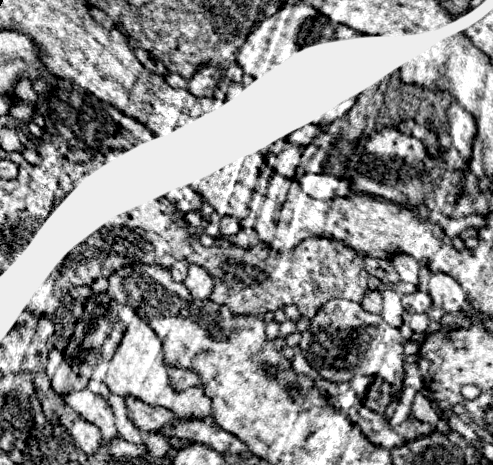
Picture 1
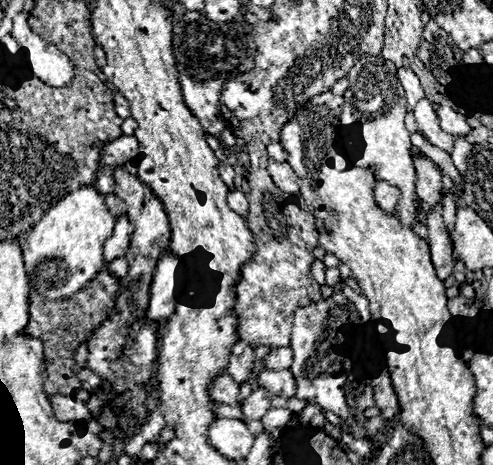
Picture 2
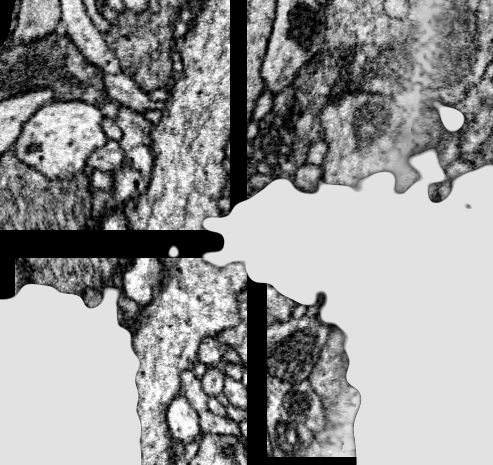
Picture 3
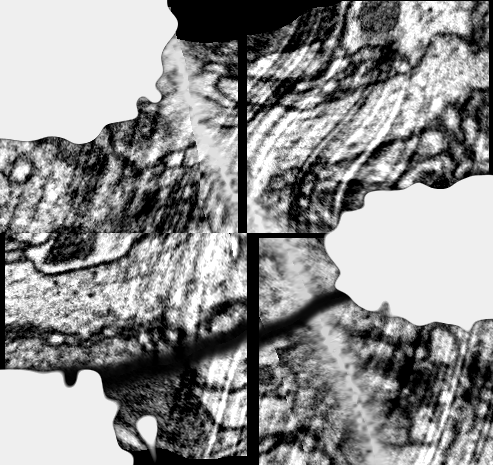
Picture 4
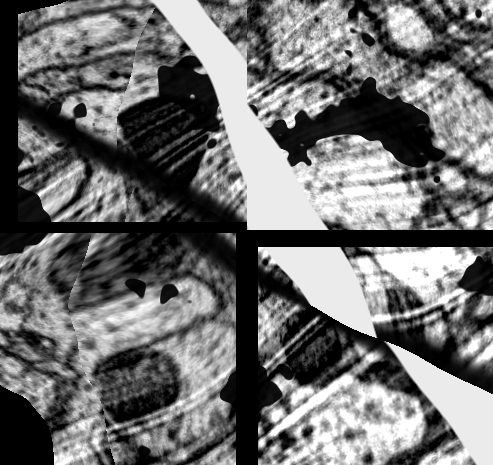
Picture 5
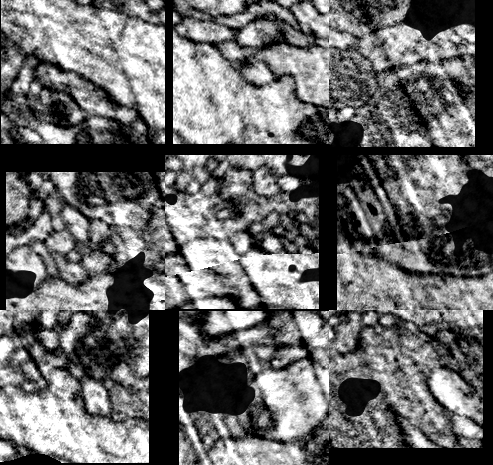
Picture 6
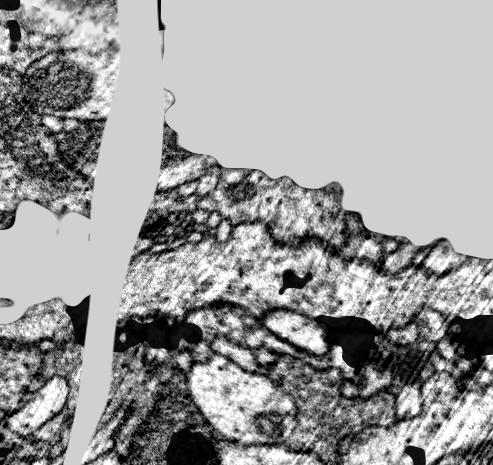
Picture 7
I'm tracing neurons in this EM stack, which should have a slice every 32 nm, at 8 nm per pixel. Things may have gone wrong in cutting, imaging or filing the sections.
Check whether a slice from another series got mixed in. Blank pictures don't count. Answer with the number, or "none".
5

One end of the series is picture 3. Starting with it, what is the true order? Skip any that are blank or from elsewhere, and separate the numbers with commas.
3, 4, 7, 6, 2, 1

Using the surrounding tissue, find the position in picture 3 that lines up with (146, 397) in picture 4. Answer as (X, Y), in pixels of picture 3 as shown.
(39, 63)

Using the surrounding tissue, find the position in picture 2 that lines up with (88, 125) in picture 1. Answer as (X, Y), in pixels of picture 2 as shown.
(208, 65)

